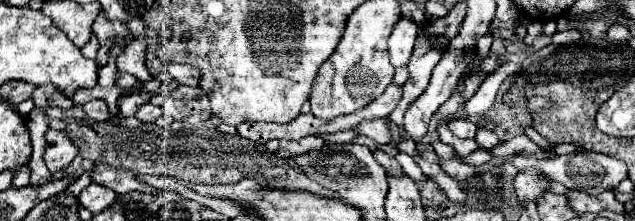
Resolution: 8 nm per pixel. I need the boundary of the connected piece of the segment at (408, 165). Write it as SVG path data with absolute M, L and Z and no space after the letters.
M400 152L395 156L395 158L401 167L403 167L404 173L411 177L414 181L425 179L425 175L423 174L420 167L416 164L413 157L409 156L406 153Z

